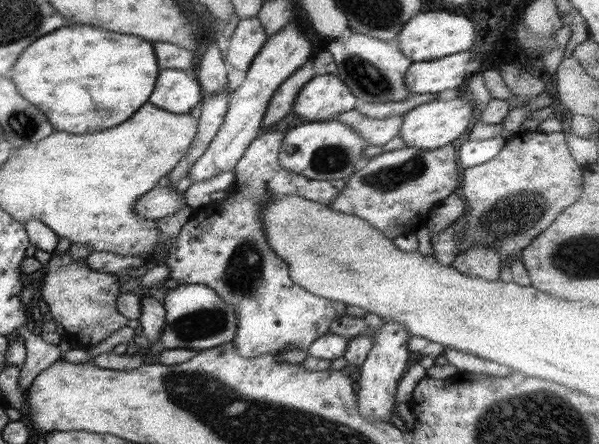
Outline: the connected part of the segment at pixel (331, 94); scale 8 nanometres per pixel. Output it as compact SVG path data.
M336 74L315 76L305 83L292 107L301 123L333 120L355 109L357 98Z

